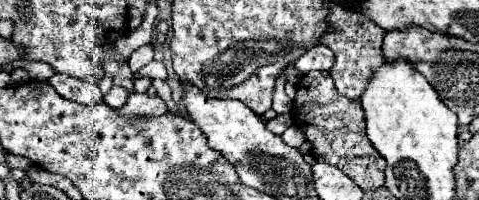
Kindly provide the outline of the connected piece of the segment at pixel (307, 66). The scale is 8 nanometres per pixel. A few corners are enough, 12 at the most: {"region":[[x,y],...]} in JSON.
{"region":[[324,45],[306,49],[306,55],[296,59],[300,73],[322,69],[328,71],[334,55]]}

